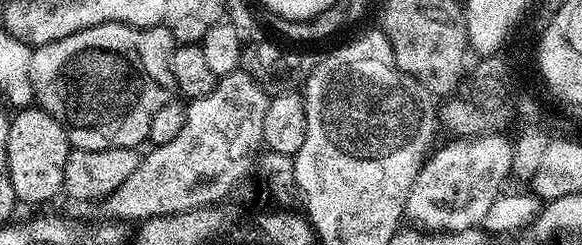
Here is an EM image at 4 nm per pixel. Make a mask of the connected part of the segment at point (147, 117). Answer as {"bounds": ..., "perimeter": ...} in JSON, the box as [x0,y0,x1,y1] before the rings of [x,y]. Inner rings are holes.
{"bounds":[30,24,177,150],"perimeter":[[[99,24],[78,30],[66,38],[32,49],[30,82],[35,103],[66,130],[72,148],[110,150],[139,149],[150,134],[150,122],[166,102],[177,99],[172,73],[174,37],[168,28],[135,28],[129,24]]]}

